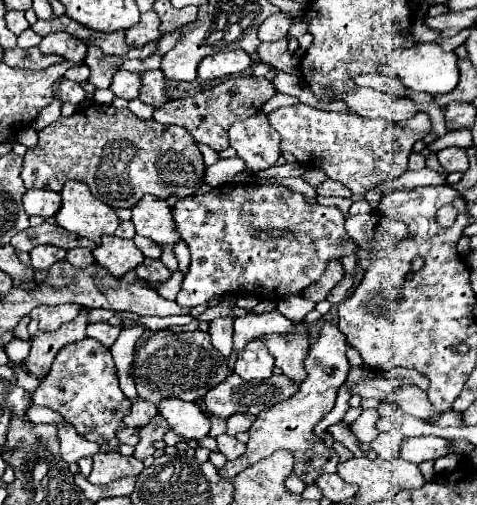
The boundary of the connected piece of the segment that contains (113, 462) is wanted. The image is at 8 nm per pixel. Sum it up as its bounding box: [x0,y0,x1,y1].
[87,452,143,486]

